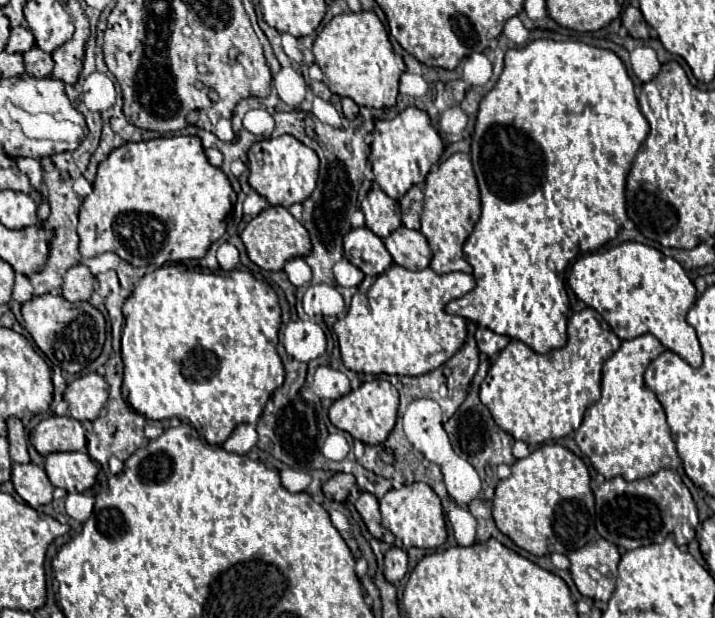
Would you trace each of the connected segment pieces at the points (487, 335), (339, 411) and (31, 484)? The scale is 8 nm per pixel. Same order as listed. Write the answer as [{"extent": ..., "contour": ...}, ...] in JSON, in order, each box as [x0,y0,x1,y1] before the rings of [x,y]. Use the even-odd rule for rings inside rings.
[{"extent":[477,328,509,358],"contour":[[[479,328],[477,330],[477,346],[483,354],[487,354],[489,358],[493,358],[495,354],[499,354],[507,344],[509,344],[509,336],[501,336],[491,332],[489,328]]]},{"extent":[329,380,399,444],"contour":[[[373,380],[361,384],[357,390],[351,390],[347,396],[335,400],[329,408],[329,420],[343,432],[349,432],[355,440],[363,444],[381,444],[387,440],[389,432],[395,426],[399,408],[399,394],[395,386],[387,380]]]},{"extent":[11,462,53,510],"contour":[[[33,462],[29,464],[13,464],[11,482],[15,492],[35,510],[43,510],[45,504],[53,500],[53,484],[49,482],[45,470]]]}]

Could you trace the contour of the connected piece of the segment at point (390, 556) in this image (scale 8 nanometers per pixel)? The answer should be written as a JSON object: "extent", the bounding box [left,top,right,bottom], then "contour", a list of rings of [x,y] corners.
{"extent":[385,546,407,582],"contour":[[[391,546],[385,554],[385,578],[399,582],[407,574],[407,550]]]}

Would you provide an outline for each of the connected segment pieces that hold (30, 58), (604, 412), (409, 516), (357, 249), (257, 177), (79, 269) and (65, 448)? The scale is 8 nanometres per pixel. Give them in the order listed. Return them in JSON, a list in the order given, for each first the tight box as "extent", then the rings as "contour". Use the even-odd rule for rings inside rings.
[{"extent":[23,46,53,78],"contour":[[[33,46],[31,50],[27,50],[23,54],[25,58],[25,68],[27,68],[27,74],[31,76],[37,76],[37,78],[43,78],[43,76],[51,76],[51,70],[53,70],[53,58],[51,54],[43,52],[39,46]]]},{"extent":[575,334,681,482],"contour":[[[643,334],[633,340],[623,340],[619,350],[603,364],[601,398],[587,408],[583,422],[575,432],[575,442],[591,460],[593,468],[605,478],[621,476],[623,480],[633,482],[651,476],[661,468],[675,470],[681,466],[665,410],[643,382],[645,368],[663,350],[663,344],[655,336]]]},{"extent":[381,482,447,550],"contour":[[[413,482],[409,486],[403,486],[399,490],[389,490],[381,500],[381,518],[383,526],[395,534],[397,540],[405,548],[417,546],[417,548],[429,548],[435,550],[447,540],[447,528],[445,528],[445,514],[441,508],[439,496],[429,488],[425,482]]]},{"extent":[343,226,393,276],"contour":[[[365,226],[355,228],[343,236],[343,256],[367,276],[381,274],[393,264],[383,240]]]},{"extent":[247,134,319,208],"contour":[[[285,134],[279,138],[263,140],[253,148],[249,148],[247,156],[249,156],[249,184],[253,190],[265,196],[269,204],[289,208],[295,202],[307,200],[315,190],[319,158],[309,146],[305,146],[297,138]]]},{"extent":[61,264,95,302],"contour":[[[77,264],[77,266],[71,266],[67,270],[61,288],[63,288],[63,296],[69,302],[89,300],[91,294],[93,294],[93,290],[95,290],[95,278],[93,278],[93,274],[89,272],[87,266]]]},{"extent":[31,416,85,454],"contour":[[[49,416],[31,432],[31,444],[41,454],[85,450],[85,428],[69,416]]]}]

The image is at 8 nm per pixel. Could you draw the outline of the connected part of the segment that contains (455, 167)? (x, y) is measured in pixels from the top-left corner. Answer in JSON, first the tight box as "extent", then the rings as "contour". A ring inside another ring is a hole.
{"extent":[421,154,481,274],"contour":[[[453,154],[443,164],[437,164],[427,174],[422,188],[424,194],[423,212],[421,214],[421,234],[427,238],[433,252],[431,268],[437,274],[449,274],[455,270],[471,274],[473,268],[463,258],[463,242],[471,234],[475,222],[481,216],[481,200],[477,178],[471,166],[469,154]]]}

